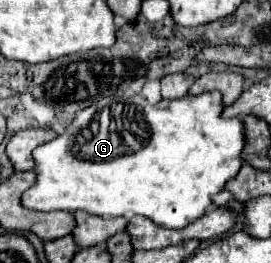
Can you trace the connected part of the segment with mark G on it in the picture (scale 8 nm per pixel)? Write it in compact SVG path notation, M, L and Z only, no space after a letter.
M203 92L199 96L187 94L177 100L161 100L155 106L149 106L139 94L129 98L101 98L85 108L63 134L33 152L37 182L23 194L21 202L25 208L41 212L87 210L105 218L141 214L159 226L183 228L205 214L213 204L211 196L221 192L225 184L237 176L243 164L243 120L221 118L221 114L221 92Z

